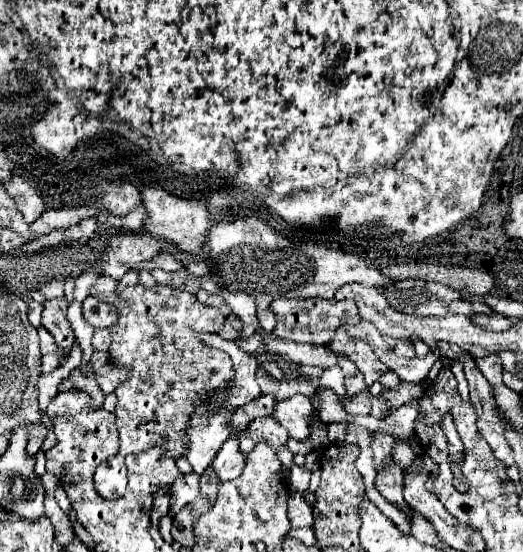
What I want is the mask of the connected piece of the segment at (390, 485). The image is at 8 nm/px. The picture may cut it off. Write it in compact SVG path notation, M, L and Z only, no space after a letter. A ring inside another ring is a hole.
M391 464L391 466L385 466L383 472L377 474L375 486L381 492L381 496L389 504L393 504L395 508L399 508L407 516L407 520L411 522L413 520L413 508L403 500L403 486L405 486L403 480L405 480L403 470L397 464Z

